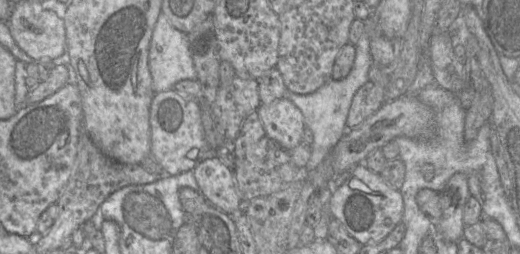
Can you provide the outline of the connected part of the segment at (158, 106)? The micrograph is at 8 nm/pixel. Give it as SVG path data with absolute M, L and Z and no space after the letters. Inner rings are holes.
M168 90L154 95L149 116L151 128L151 156L163 168L165 175L179 175L192 171L201 161L217 157L233 171L235 156L233 144L224 143L218 149L211 148L205 140L202 125L202 111L199 103L193 98L187 98ZM191 149L198 149L196 159L189 159L187 153Z

